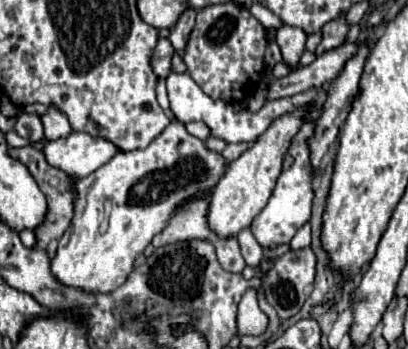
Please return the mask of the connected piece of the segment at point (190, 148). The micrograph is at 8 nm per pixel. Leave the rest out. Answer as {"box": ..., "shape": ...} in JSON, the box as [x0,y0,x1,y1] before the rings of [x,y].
{"box":[51,120,227,292],"shape":[[[179,120],[171,124],[143,150],[117,152],[107,164],[97,168],[85,178],[73,178],[73,220],[71,226],[59,240],[57,256],[51,260],[53,276],[67,284],[77,286],[87,292],[111,292],[121,286],[133,270],[133,262],[151,244],[153,236],[163,232],[173,216],[173,212],[187,200],[209,194],[227,170],[227,162],[219,152],[205,146],[203,140],[191,136]]]}

